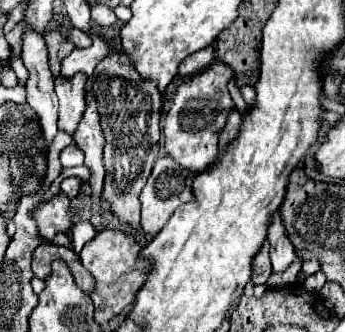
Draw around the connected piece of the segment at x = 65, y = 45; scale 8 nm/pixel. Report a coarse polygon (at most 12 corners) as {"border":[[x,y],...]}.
{"border":[[65,27],[43,35],[49,51],[49,65],[59,75],[61,59],[75,49],[65,37]]}

